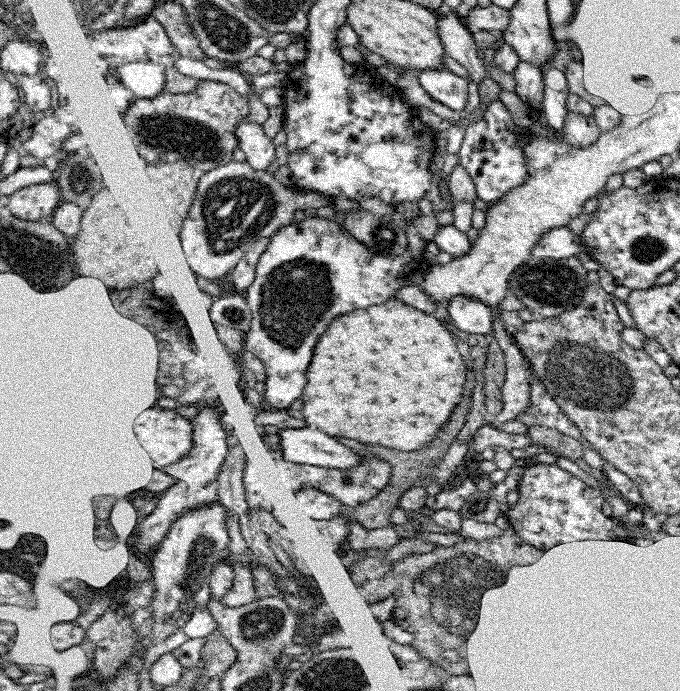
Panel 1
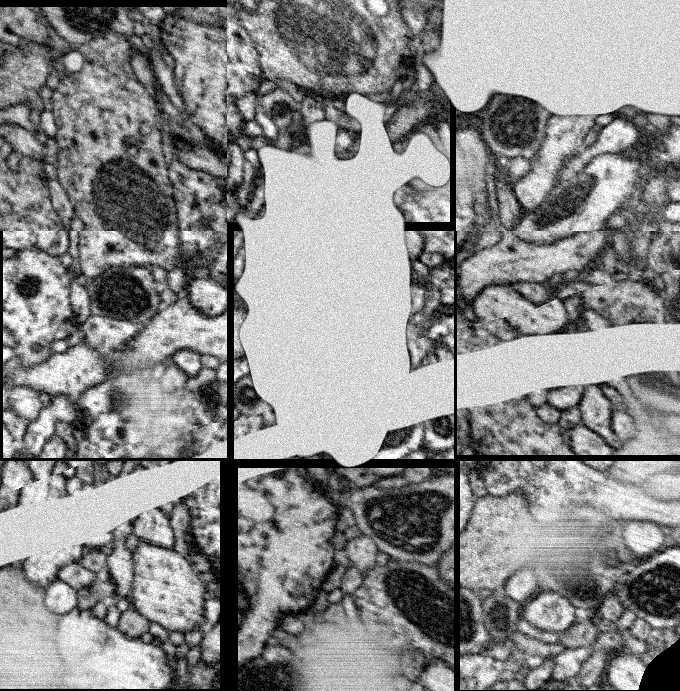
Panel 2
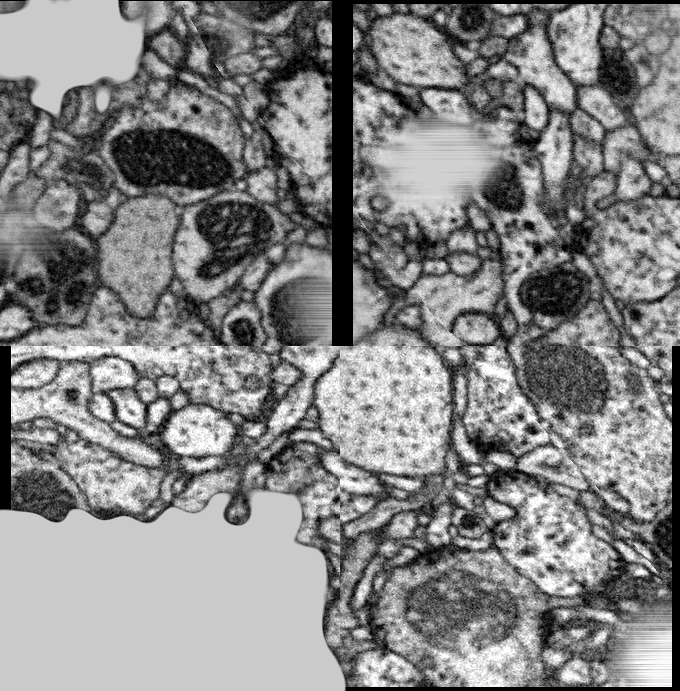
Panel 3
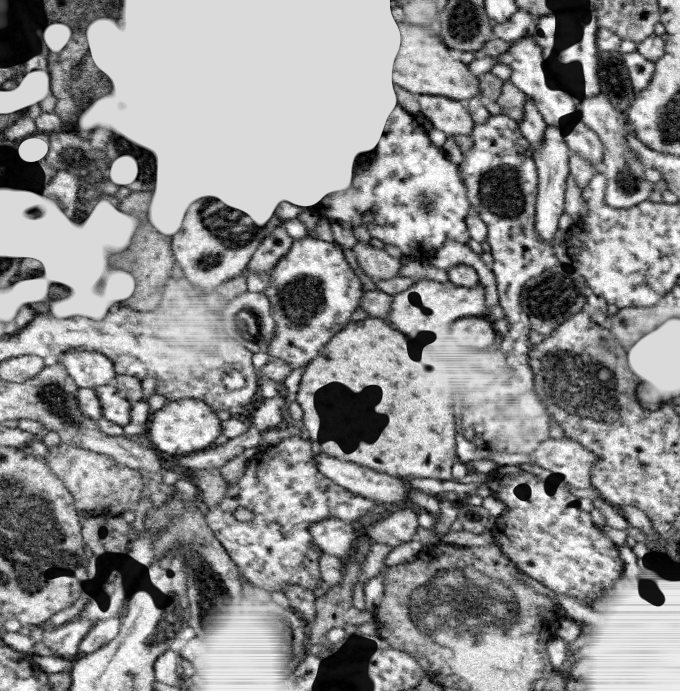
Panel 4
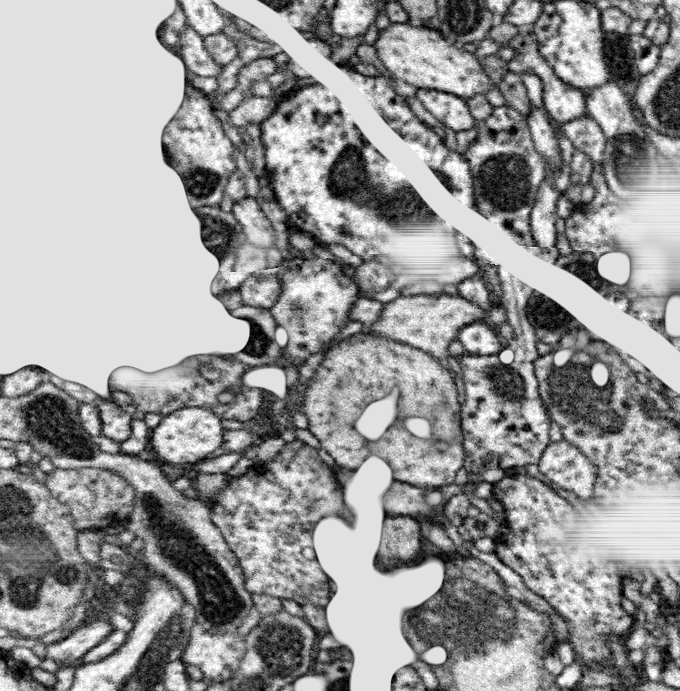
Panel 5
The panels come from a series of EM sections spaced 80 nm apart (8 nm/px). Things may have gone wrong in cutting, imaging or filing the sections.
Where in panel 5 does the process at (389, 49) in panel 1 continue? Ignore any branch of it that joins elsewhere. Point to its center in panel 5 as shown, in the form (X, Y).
(420, 58)

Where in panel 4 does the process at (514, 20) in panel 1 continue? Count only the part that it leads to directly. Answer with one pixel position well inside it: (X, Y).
(525, 59)

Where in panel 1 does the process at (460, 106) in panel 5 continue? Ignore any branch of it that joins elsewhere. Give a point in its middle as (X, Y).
(446, 88)

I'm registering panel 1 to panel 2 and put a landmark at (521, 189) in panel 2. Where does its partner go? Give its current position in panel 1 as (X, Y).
(229, 577)

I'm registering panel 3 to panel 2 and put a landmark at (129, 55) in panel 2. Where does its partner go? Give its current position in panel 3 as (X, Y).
(624, 504)

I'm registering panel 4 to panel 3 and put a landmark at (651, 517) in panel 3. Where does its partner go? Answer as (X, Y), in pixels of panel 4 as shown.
(665, 529)

